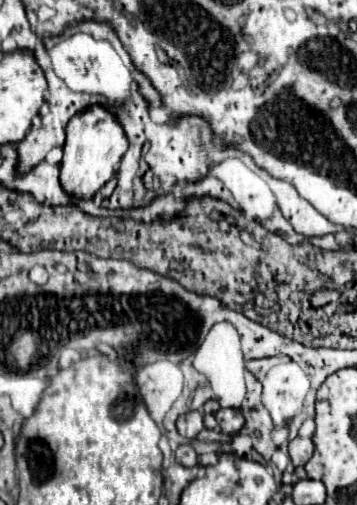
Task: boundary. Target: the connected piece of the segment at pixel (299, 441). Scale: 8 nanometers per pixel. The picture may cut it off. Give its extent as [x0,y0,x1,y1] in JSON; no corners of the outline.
[290,436,314,466]

